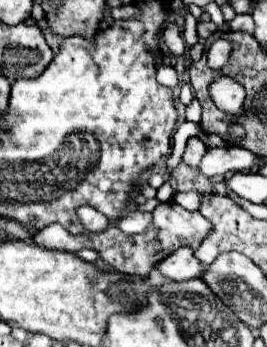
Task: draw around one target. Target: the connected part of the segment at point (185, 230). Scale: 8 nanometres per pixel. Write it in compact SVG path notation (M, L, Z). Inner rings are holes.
M167 201L167 203L159 203L153 209L151 225L139 235L125 235L117 227L109 227L107 231L95 233L95 235L89 235L89 233L71 235L69 231L65 231L65 227L61 227L59 223L53 223L35 233L35 243L47 249L59 249L59 251L69 251L69 253L77 253L85 247L95 249L99 257L107 265L113 267L113 271L123 273L123 275L137 275L145 279L157 267L157 263L163 261L167 255L171 255L175 249L179 247L197 249L211 229L213 229L213 223L207 221L199 211L187 211L175 201Z

